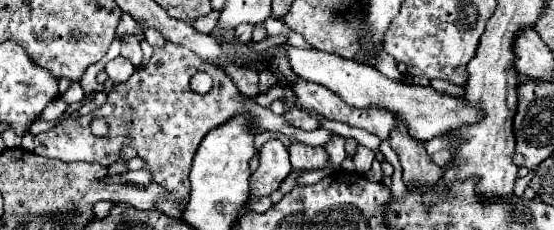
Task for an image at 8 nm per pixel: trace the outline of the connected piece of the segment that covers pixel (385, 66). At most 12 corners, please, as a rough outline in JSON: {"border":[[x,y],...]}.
{"border":[[383,51],[373,63],[385,77],[403,81],[405,77],[397,71],[397,63]]}

